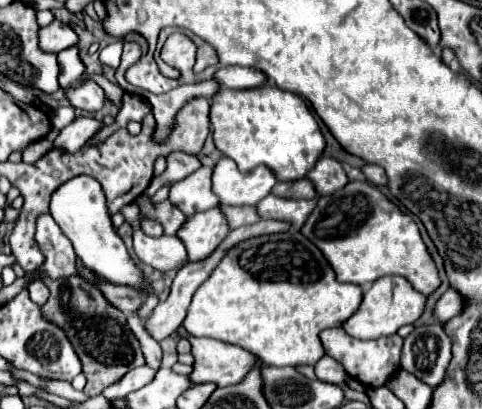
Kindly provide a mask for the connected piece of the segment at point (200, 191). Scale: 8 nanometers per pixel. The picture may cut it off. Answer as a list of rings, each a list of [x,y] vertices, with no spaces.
[[[202,166],[190,176],[186,176],[184,180],[174,182],[170,188],[168,200],[176,208],[180,208],[186,216],[216,208],[220,202],[210,190],[210,174],[212,174],[212,168]]]

